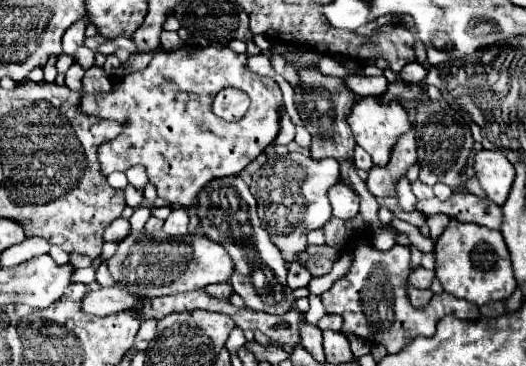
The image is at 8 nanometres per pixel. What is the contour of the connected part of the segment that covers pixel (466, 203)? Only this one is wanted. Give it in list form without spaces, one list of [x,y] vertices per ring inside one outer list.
[[[454,192],[446,202],[438,198],[420,200],[418,210],[424,214],[444,212],[460,222],[476,222],[480,226],[494,230],[500,228],[502,222],[502,206],[488,202],[488,198],[478,198],[474,194],[462,194],[462,192]]]

